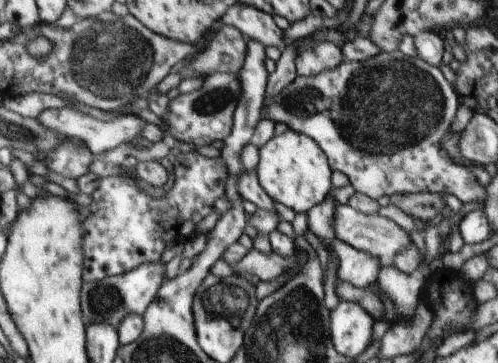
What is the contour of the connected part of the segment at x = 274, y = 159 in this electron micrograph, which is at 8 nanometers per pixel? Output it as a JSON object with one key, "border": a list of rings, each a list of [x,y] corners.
{"border":[[[292,129],[282,135],[274,135],[265,146],[259,148],[256,170],[266,194],[274,202],[281,202],[296,213],[307,213],[334,188],[330,179],[333,168],[329,165],[326,153],[315,140]]]}

